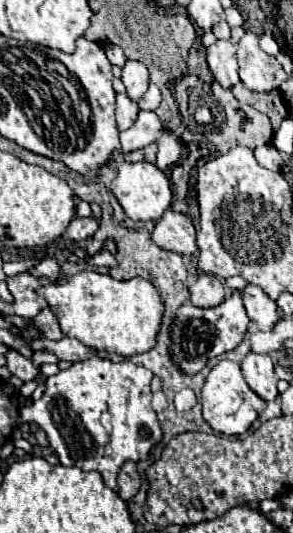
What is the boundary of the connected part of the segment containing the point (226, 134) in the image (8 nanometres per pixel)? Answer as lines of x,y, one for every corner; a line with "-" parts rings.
217,81
212,83
211,89
227,115
223,129
217,135
211,135
211,143
221,153
227,153
233,145
245,145
254,150
271,141
273,129
267,115
247,105
241,107
239,101
233,97
233,93
227,89
221,89

